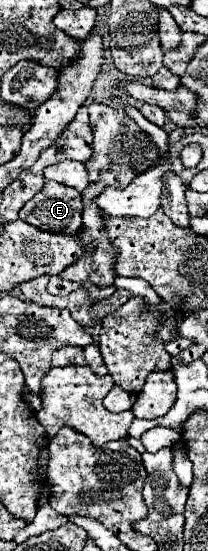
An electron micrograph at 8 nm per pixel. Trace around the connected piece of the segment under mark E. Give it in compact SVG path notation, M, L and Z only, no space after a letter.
M46 181L44 189L20 209L20 219L54 233L78 233L82 227L82 195L56 181Z

